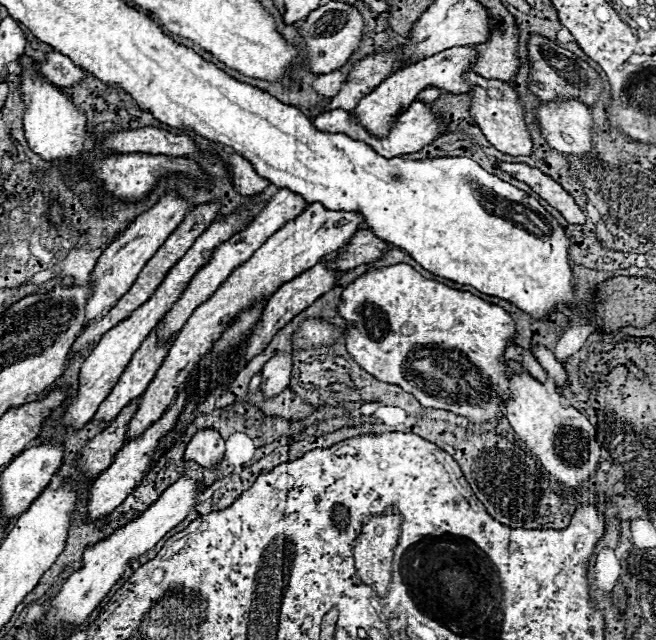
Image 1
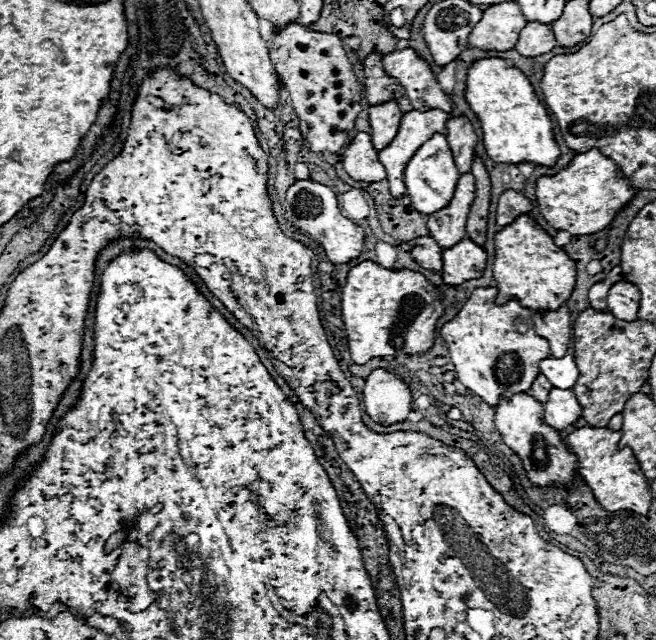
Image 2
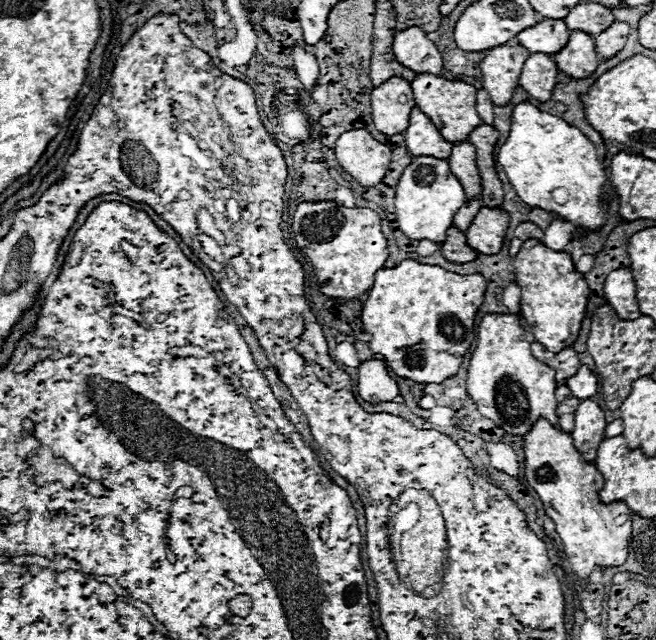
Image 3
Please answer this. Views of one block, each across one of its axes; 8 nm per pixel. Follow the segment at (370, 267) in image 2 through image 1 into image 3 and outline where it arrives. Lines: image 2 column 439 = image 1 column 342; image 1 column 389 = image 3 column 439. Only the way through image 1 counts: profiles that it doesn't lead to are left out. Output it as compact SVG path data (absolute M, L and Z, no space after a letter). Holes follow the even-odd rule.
M410 258L402 260L394 268L380 268L360 310L362 328L370 334L370 350L374 354L382 354L384 360L388 360L388 368L398 376L412 378L420 384L440 384L458 372L464 354L474 344L474 318L484 302L484 290L486 280L482 274L460 276L440 266L420 264Z

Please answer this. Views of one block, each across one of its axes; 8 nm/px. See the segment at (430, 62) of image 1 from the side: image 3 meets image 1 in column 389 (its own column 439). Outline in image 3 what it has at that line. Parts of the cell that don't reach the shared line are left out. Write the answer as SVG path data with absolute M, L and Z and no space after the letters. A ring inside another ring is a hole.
M424 74L424 76L416 76L416 80L412 82L412 92L416 106L426 116L432 116L432 122L436 124L436 128L440 128L440 134L450 144L466 142L470 132L482 124L482 120L476 114L476 88L466 82L458 82L458 80L450 82L446 78Z

